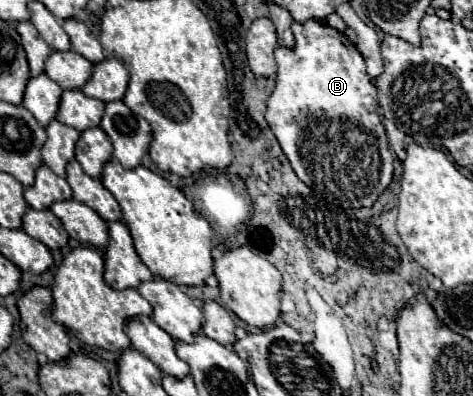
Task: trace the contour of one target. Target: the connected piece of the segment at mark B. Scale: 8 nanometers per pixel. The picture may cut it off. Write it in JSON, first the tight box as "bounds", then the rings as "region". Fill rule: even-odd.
{"bounds":[267,21,393,209],"region":[[[321,21],[293,23],[295,45],[275,49],[277,83],[267,101],[267,123],[275,133],[281,149],[293,165],[297,177],[325,199],[343,209],[371,207],[393,177],[393,155],[387,143],[381,117],[377,115],[377,89],[365,71],[365,59],[359,49],[337,29]]]}

